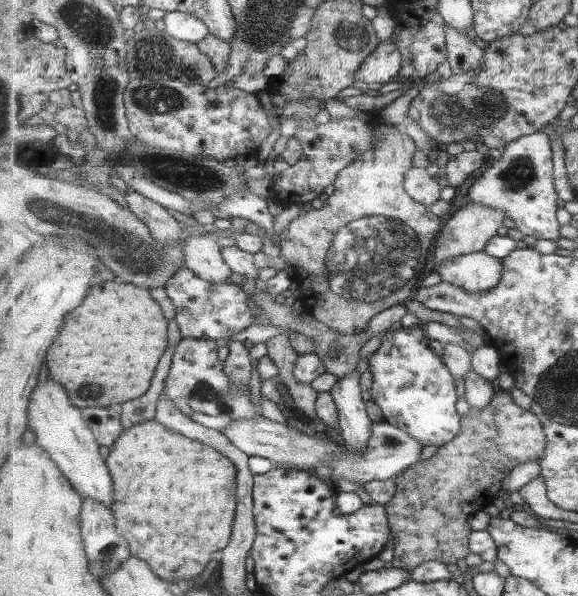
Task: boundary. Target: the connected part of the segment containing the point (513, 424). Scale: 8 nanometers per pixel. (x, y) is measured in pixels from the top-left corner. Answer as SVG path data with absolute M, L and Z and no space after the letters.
M503 390L497 392L494 400L484 408L471 408L466 415L462 416L462 420L463 427L461 428L460 434L456 436L452 442L439 447L437 453L428 460L419 461L415 466L412 466L410 469L403 471L402 474L397 476L395 479L397 485L396 497L390 503L385 505L391 525L392 543L395 544L392 566L396 568L404 568L409 574L420 571L423 562L441 560L445 563L449 562L457 564L460 559L466 558L471 552L470 537L472 537L473 532L472 528L470 528L470 524L468 524L468 518L475 512L478 512L478 510L484 510L484 506L492 504L497 495L501 493L504 480L512 473L514 468L520 467L520 465L526 463L541 462L544 460L544 457L546 457L547 433L545 432L545 428L543 427L539 416L531 410L529 411L528 409L522 408L519 404L516 404L509 391Z

